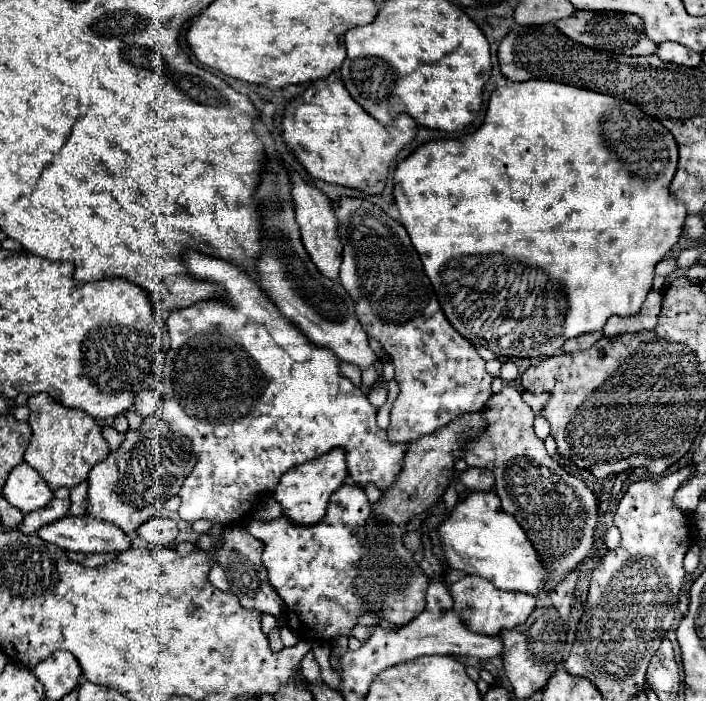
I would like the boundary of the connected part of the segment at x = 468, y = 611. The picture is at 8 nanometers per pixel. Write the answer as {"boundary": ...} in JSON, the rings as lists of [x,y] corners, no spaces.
{"boundary":[[[467,575],[461,581],[457,581],[451,587],[451,597],[455,603],[455,613],[467,623],[467,627],[485,635],[499,635],[499,631],[503,629],[513,629],[517,625],[523,625],[537,607],[537,597],[533,595],[529,597],[527,593],[501,591],[491,581],[477,575]]]}

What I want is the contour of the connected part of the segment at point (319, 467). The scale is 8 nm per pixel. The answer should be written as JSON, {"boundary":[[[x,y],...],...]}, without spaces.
{"boundary":[[[333,449],[333,451],[313,459],[309,463],[303,463],[303,465],[289,469],[281,477],[273,497],[281,505],[283,517],[287,517],[295,525],[309,527],[309,525],[315,525],[317,521],[321,521],[321,517],[325,517],[327,507],[329,507],[329,497],[343,485],[345,475],[347,475],[345,453],[341,449]]]}

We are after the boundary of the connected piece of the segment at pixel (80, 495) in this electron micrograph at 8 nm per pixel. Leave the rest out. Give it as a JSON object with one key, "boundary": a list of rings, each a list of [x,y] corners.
{"boundary":[[[81,483],[71,489],[71,509],[69,515],[81,517],[87,513],[87,483]]]}

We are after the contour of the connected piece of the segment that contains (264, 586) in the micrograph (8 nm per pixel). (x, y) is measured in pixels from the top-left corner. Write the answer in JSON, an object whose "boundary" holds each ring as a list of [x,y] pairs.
{"boundary":[[[233,525],[229,533],[225,533],[225,541],[219,545],[217,553],[217,563],[223,567],[227,581],[231,585],[231,593],[235,593],[245,609],[257,609],[261,613],[269,615],[281,615],[283,613],[283,601],[277,595],[277,591],[269,585],[267,579],[267,569],[263,567],[261,561],[263,545],[259,539],[255,539],[243,525]]]}

